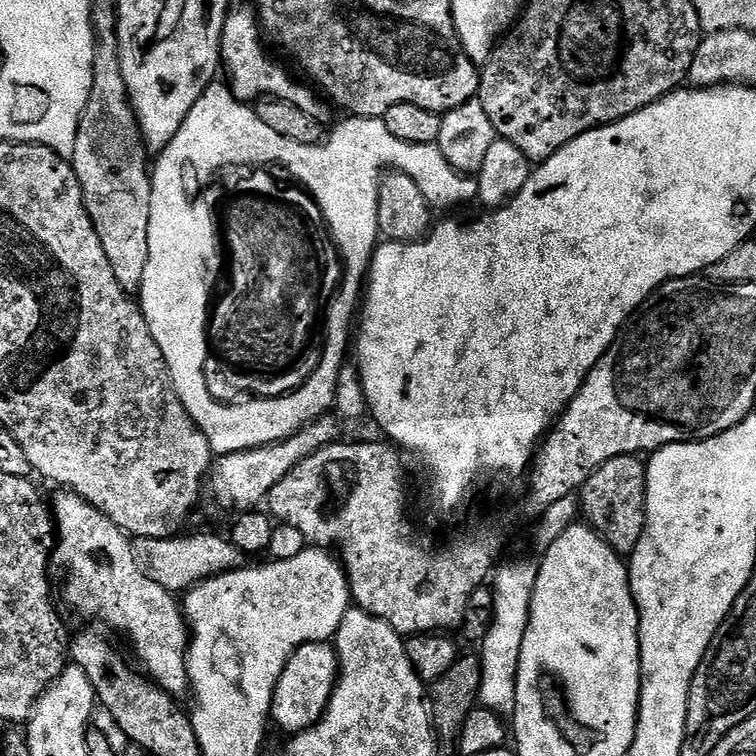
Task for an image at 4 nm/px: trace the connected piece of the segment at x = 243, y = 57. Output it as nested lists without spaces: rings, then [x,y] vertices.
[[[233,7],[229,11],[222,30],[220,63],[222,76],[228,87],[239,100],[257,102],[264,97],[285,100],[298,106],[299,110],[304,110],[306,114],[323,122],[327,121],[329,105],[307,83],[295,84],[291,74],[282,65],[275,64],[268,57],[268,52],[264,49],[265,41],[262,39],[262,29],[258,23],[257,13],[251,7],[248,8]]]

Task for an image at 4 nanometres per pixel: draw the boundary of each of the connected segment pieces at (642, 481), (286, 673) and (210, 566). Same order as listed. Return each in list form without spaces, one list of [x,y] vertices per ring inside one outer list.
[[[628,455],[607,460],[590,474],[578,492],[580,511],[588,527],[593,528],[615,552],[621,554],[630,554],[636,549],[646,522],[648,470],[645,463],[639,460],[639,457]]]
[[[331,643],[307,644],[298,650],[286,662],[282,670],[282,678],[278,678],[278,686],[274,690],[270,720],[287,734],[305,732],[322,719],[328,709],[328,699],[336,689],[336,677],[340,674],[340,660],[336,657],[336,649]]]
[[[196,532],[193,536],[177,534],[166,540],[158,538],[139,538],[135,541],[134,551],[141,568],[148,577],[167,592],[182,594],[196,584],[217,576],[219,572],[230,572],[245,563],[246,556],[235,547],[232,541],[212,532]]]

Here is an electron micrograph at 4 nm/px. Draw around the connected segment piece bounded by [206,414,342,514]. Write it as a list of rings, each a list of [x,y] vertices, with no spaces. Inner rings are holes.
[[[325,414],[277,444],[238,450],[225,456],[217,455],[206,477],[207,491],[208,488],[212,491],[218,507],[225,508],[226,511],[232,512],[231,514],[259,509],[267,501],[270,490],[274,490],[274,486],[278,486],[278,482],[282,482],[282,478],[286,478],[286,474],[290,474],[290,470],[294,470],[294,466],[298,466],[302,458],[310,458],[310,454],[341,439],[340,427],[341,421],[335,415]]]

